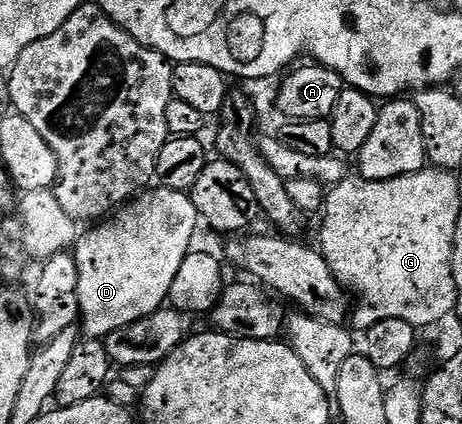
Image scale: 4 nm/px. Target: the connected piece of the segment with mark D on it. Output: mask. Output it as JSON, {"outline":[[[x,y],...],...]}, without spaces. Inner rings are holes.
{"outline":[[[160,187],[150,188],[121,206],[108,219],[94,224],[80,234],[75,242],[78,265],[78,307],[80,324],[85,324],[84,336],[89,339],[104,339],[111,331],[127,327],[168,302],[171,283],[179,272],[186,256],[191,252],[189,244],[193,232],[199,226],[197,208],[189,193],[180,193]]]}

